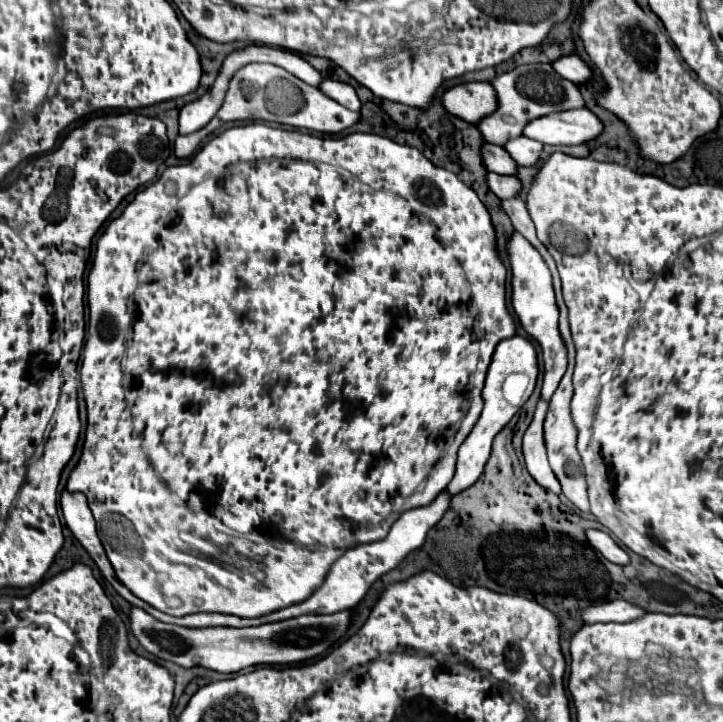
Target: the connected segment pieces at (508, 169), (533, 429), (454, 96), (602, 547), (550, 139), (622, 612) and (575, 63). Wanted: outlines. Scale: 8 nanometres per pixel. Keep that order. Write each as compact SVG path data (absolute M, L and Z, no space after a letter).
M483 142L481 154L483 154L483 164L485 164L485 168L489 172L507 174L507 176L515 176L517 174L517 164L513 162L513 158L509 158L509 154L505 154L505 150L501 146Z
M539 398L533 420L523 436L523 456L525 456L525 466L537 484L553 494L561 494L561 486L547 462L547 452L545 452L545 442L543 442L545 414L547 414L547 402Z
M487 82L455 84L443 92L441 102L449 114L471 124L477 124L497 108L497 96Z
M587 530L585 536L587 536L589 544L591 544L595 550L599 550L609 562L613 562L613 564L627 564L627 562L629 562L627 552L625 552L623 548L619 548L609 534L605 534L605 532L601 532L601 530Z
M577 108L577 110L553 112L535 118L533 122L527 122L523 136L539 140L543 144L577 146L599 136L601 130L603 124L593 112L589 112L587 108Z
M611 600L611 602L601 602L595 606L589 606L581 612L583 624L595 624L595 622L631 622L639 616L643 616L645 610L631 606L629 602L623 600Z
M575 54L561 56L551 66L553 66L553 70L557 70L557 74L561 74L565 80L571 80L575 84L581 84L581 82L591 78L589 66L579 56L575 56Z

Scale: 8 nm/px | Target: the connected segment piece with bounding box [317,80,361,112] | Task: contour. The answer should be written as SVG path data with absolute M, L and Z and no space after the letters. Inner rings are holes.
M323 80L321 86L317 86L323 94L329 94L329 98L333 98L337 104L349 108L349 110L359 110L361 108L361 102L355 94L355 90L345 84L345 82L335 82L335 80Z

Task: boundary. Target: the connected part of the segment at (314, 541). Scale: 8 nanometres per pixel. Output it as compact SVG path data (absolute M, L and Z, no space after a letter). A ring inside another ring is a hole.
M253 122L244 126L227 128L225 132L215 136L211 142L207 142L187 164L169 166L159 176L159 180L155 184L137 192L133 202L123 210L123 214L119 218L111 220L111 224L99 236L93 264L91 264L91 270L87 276L89 332L87 332L87 342L85 342L85 350L83 350L83 366L79 370L81 394L87 404L87 430L85 430L81 460L69 476L67 490L69 492L83 492L87 496L89 510L93 512L93 518L97 522L97 532L99 532L101 544L105 548L105 554L107 554L119 582L123 582L137 598L141 598L149 606L153 606L169 616L187 616L187 614L197 614L197 612L219 612L219 614L233 614L233 616L241 616L241 618L257 618L257 616L269 614L273 610L281 610L285 606L303 602L325 580L331 564L335 562L335 558L343 556L345 550L349 550L351 546L357 546L357 544L383 540L387 536L389 528L393 526L393 522L401 516L401 512L411 510L411 508L419 508L419 506L429 506L451 482L451 478L455 474L457 448L463 444L463 440L467 438L467 434L471 432L473 424L477 422L477 418L483 410L481 388L485 382L487 366L491 362L491 354L495 350L493 346L497 346L505 338L515 336L515 322L513 322L513 318L507 310L507 302L505 302L505 278L507 278L507 270L495 254L495 230L491 224L491 216L489 216L487 208L481 204L481 200L477 198L477 194L469 186L465 186L453 172L431 164L417 148L401 146L385 136L357 132L357 134L347 134L347 136L339 136L339 138L319 138L319 136L305 134L305 132L296 129L272 128L262 122ZM167 188L175 188L175 192L169 194ZM491 320L495 322L495 344L491 342L491 330L489 330ZM177 506L181 506L179 508L179 516L181 516L179 518L179 546L185 546L189 554L183 550L169 548L167 540L165 540L165 536L175 536L175 532L167 530L165 518L175 518L173 508L177 512Z

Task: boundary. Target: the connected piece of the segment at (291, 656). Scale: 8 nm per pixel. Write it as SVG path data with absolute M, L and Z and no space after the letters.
M131 606L129 612L129 632L137 642L153 656L169 660L183 668L207 668L221 674L233 674L251 666L277 666L277 664L297 664L315 656L321 656L337 640L341 640L351 622L355 610L341 610L329 616L297 616L283 622L261 624L255 628L183 628L173 624L163 624L155 620L145 610Z

